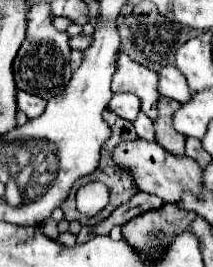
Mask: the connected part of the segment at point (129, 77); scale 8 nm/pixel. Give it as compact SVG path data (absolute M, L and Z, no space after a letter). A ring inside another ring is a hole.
M119 54L117 72L111 82L113 92L131 92L141 98L141 110L151 118L157 120L157 102L161 98L157 90L159 76L137 62L131 62L127 54Z

